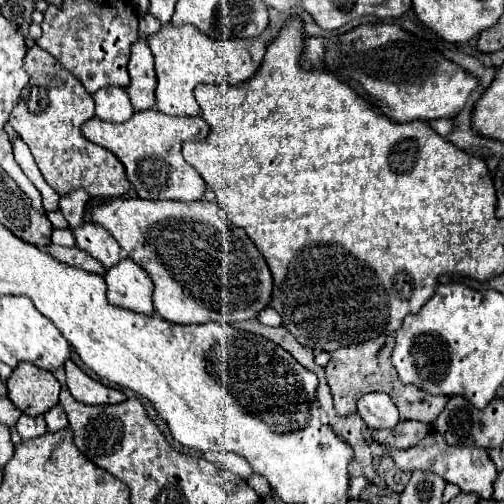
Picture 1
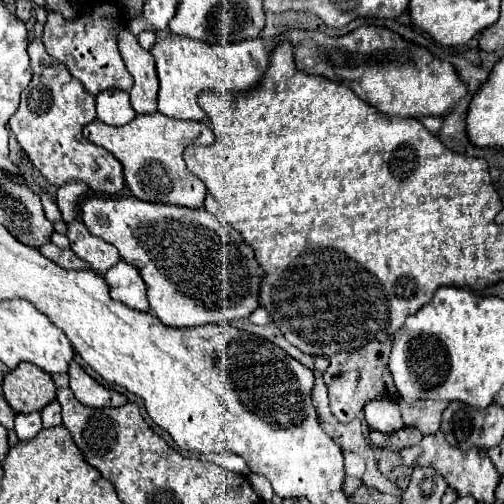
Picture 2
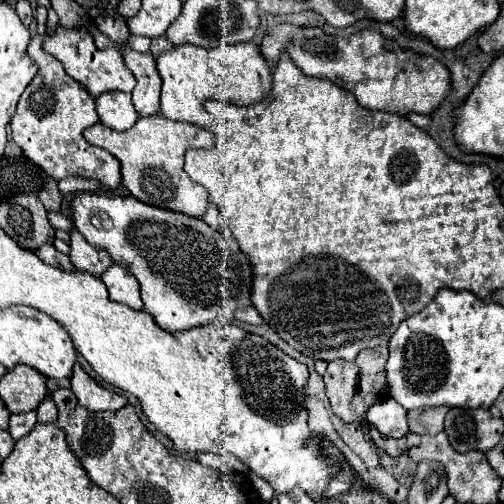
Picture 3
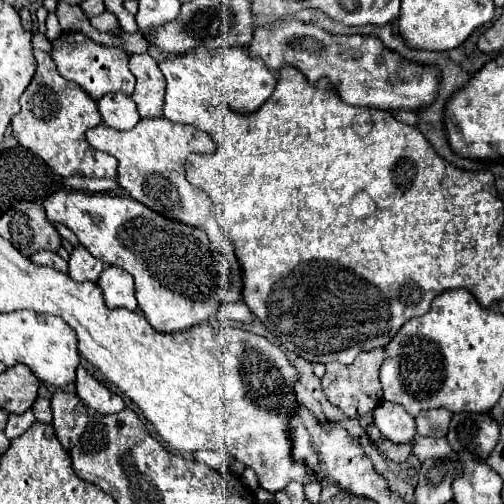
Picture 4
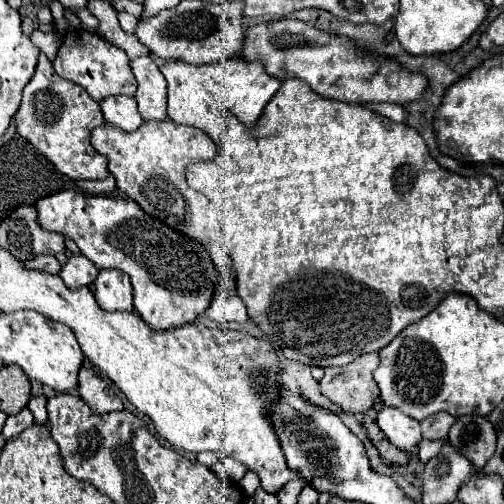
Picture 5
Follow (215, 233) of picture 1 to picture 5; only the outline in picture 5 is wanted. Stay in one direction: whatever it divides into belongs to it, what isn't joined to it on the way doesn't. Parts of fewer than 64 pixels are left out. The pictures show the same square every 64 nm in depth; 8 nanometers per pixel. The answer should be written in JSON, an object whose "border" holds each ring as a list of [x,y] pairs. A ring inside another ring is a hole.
{"border":[[[62,190],[54,192],[54,196],[44,196],[34,208],[44,230],[72,238],[96,268],[116,268],[130,276],[134,310],[152,330],[194,322],[208,308],[218,280],[208,250],[152,220],[134,200]]]}

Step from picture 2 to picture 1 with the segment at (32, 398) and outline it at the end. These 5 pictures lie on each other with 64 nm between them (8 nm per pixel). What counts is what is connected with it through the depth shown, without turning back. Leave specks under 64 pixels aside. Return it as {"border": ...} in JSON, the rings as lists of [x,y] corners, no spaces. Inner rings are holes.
{"border":[[[20,362],[6,380],[8,398],[24,414],[44,414],[58,404],[60,382],[52,372],[40,370],[28,362]]]}

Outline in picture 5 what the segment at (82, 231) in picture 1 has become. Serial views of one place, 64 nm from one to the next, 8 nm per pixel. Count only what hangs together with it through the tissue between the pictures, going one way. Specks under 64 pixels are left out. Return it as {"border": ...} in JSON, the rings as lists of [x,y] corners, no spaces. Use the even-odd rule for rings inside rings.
{"border":[[[82,254],[70,256],[68,262],[60,270],[60,278],[64,284],[68,284],[68,288],[92,286],[92,280],[96,274],[98,274],[98,268],[92,262],[84,260]]]}

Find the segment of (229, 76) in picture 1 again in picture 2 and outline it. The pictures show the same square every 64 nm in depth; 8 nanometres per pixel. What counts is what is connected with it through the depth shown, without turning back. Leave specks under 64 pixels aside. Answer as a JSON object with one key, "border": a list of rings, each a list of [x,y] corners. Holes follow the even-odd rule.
{"border":[[[170,34],[168,38],[156,42],[150,52],[156,60],[156,70],[160,78],[158,110],[170,118],[196,120],[196,122],[205,122],[209,126],[207,114],[204,114],[204,110],[198,106],[198,94],[204,90],[212,90],[226,96],[250,92],[256,88],[256,84],[260,84],[270,64],[270,54],[266,52],[264,40],[260,38],[214,46]]]}

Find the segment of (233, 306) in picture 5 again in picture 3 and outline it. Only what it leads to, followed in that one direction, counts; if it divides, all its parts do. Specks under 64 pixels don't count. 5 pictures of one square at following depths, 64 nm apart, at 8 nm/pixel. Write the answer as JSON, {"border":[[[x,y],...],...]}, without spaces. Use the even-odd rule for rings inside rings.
{"border":[[[238,308],[234,312],[234,318],[240,322],[246,322],[246,324],[262,324],[264,322],[256,308]]]}

